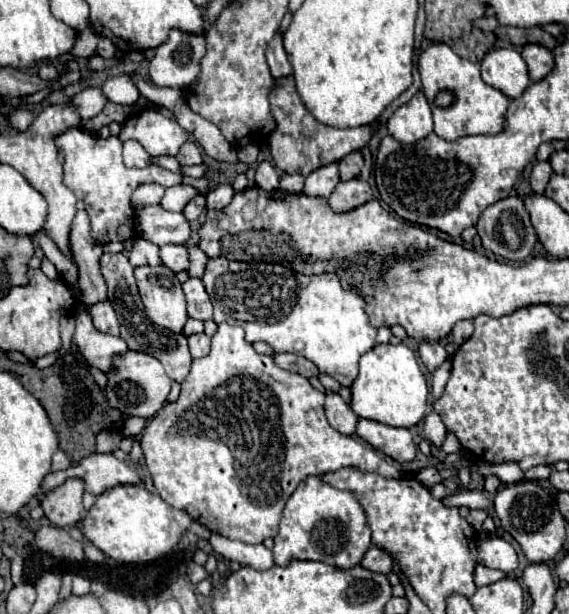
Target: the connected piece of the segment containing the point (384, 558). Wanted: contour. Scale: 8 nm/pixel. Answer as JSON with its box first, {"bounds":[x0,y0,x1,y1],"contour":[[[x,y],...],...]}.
{"bounds":[361,547,393,573],"contour":[[[369,547],[369,551],[363,555],[361,565],[365,565],[365,569],[375,571],[375,573],[389,573],[393,569],[393,559],[389,553],[385,553],[379,547]]]}

